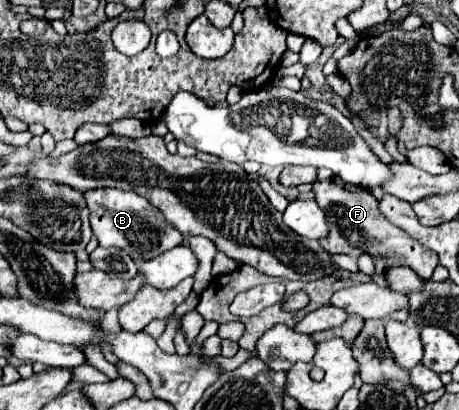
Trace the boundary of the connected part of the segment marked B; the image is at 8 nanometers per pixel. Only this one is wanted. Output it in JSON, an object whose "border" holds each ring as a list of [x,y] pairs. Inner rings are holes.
{"border":[[[92,189],[84,193],[84,201],[90,211],[90,225],[92,225],[92,233],[98,239],[98,243],[102,247],[124,249],[126,253],[130,253],[130,257],[134,257],[136,263],[154,259],[160,253],[184,241],[184,235],[178,233],[174,227],[170,227],[170,223],[164,221],[158,209],[134,191]]]}

